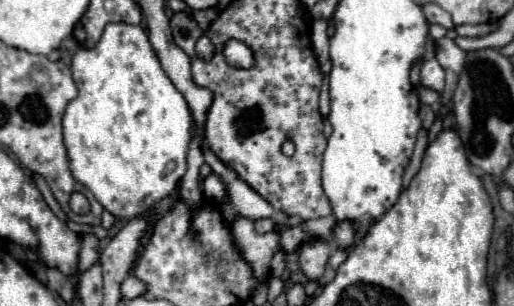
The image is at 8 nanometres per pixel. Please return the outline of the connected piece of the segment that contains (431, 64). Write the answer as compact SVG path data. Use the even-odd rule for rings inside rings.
M430 35L426 37L426 53L424 53L420 79L422 79L424 87L442 93L442 89L444 89L444 69L438 65L438 61L434 57L434 39Z

